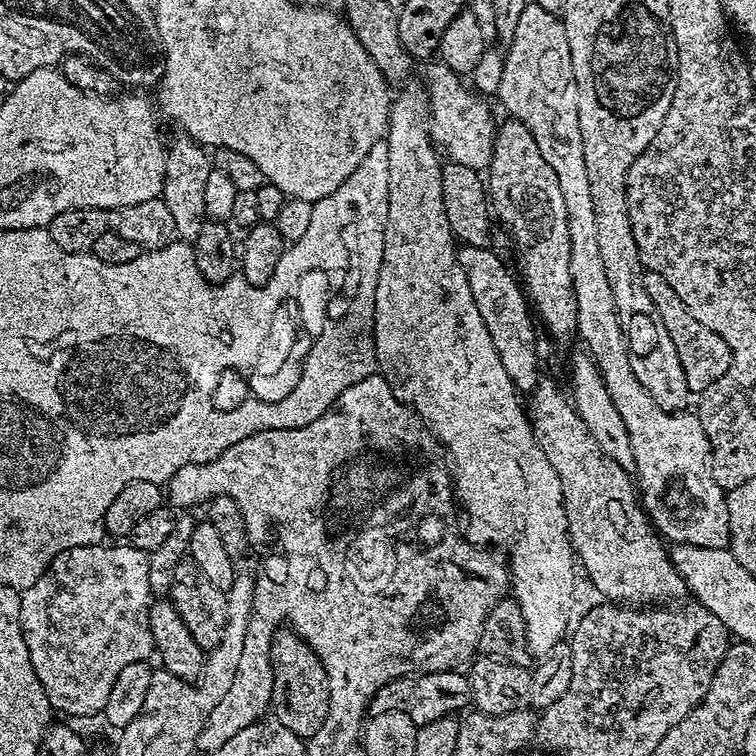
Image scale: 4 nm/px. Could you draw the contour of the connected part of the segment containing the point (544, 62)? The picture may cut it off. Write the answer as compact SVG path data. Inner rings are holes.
M529 19L526 24L528 36L517 34L511 44L507 45L498 99L504 103L507 115L511 119L522 122L530 130L530 134L534 134L534 142L538 142L538 150L542 150L542 158L546 158L546 162L550 162L550 170L558 174L558 186L562 186L562 198L566 202L566 214L570 226L570 278L574 286L574 298L578 302L576 332L584 339L583 347L588 355L600 367L600 373L606 382L606 390L610 390L610 398L614 398L614 406L618 406L618 414L622 414L622 422L626 422L626 432L630 434L630 446L634 446L636 459L634 476L638 481L638 492L642 497L644 511L648 513L652 527L672 544L707 548L729 547L732 535L728 525L728 498L725 489L720 488L712 477L712 447L706 438L706 430L702 430L699 415L692 413L691 416L691 411L688 410L683 412L662 410L662 406L658 406L658 402L654 402L654 398L646 394L642 382L634 378L634 370L630 370L628 344L624 340L620 315L614 306L610 278L606 278L606 270L602 266L602 254L598 250L598 218L594 218L594 201L590 199L590 178L586 178L586 154L582 154L582 130L578 122L578 86L574 82L570 42L566 42L564 26L559 19L540 19L544 20Z

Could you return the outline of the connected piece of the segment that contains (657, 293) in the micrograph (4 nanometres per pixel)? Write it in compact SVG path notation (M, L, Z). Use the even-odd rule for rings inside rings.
M645 271L644 281L646 294L650 294L650 302L658 306L658 314L662 314L662 322L666 322L666 330L670 330L674 350L678 350L678 358L686 370L689 393L699 394L706 391L711 384L718 382L718 378L722 378L722 374L726 374L732 361L732 351L728 349L726 342L722 342L722 338L714 334L714 330L706 330L706 326L702 326L702 322L694 319L690 310L686 310L686 306L682 306L682 298L678 298L678 294L670 290L666 278Z

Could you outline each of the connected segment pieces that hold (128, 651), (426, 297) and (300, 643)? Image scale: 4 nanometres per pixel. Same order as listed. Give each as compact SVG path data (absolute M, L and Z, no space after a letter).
M116 542L113 548L107 548L107 543L91 544L90 546L74 546L70 550L62 550L48 563L48 568L34 582L34 586L23 589L20 598L20 629L26 642L28 661L34 666L34 674L38 674L38 682L42 682L42 690L46 690L46 698L50 698L53 709L57 713L65 712L68 716L97 716L103 713L106 698L110 698L110 690L114 687L114 678L122 674L122 669L132 663L147 661L153 655L152 635L148 621L148 606L153 595L149 580L150 566L148 565L149 553L132 547L128 542Z
M423 91L422 93L404 92L401 96L397 95L393 99L392 109L388 115L388 130L386 133L388 157L390 158L390 194L388 195L388 213L386 214L386 230L384 231L384 253L382 254L382 266L378 270L378 282L374 290L374 314L372 315L374 356L377 361L383 362L383 360L390 359L391 356L408 356L411 352L416 352L416 357L412 360L412 373L408 376L408 384L412 387L411 407L416 409L416 413L419 414L421 420L428 425L428 429L436 437L441 449L446 450L454 481L454 496L462 505L463 519L464 516L468 519L468 528L466 524L467 539L477 546L504 544L505 550L508 551L506 563L510 569L510 592L516 601L516 605L522 610L524 638L528 645L529 653L533 657L543 658L550 650L554 650L556 644L561 643L569 635L570 625L574 620L572 603L576 600L576 568L578 572L578 560L572 551L572 540L568 536L568 519L566 518L564 499L562 498L562 482L558 482L558 474L554 474L554 466L550 466L550 458L546 458L542 446L538 446L538 442L534 438L532 421L528 419L528 413L522 400L520 404L519 398L521 399L521 397L518 395L516 385L512 383L510 374L506 374L506 366L502 366L502 358L490 338L490 330L486 330L482 314L474 302L474 294L470 290L470 282L466 278L466 270L460 264L458 241L453 236L450 230L450 222L446 218L442 156L433 141L430 131L431 123L432 111L428 108L428 96Z
M295 630L277 631L270 640L270 712L286 730L295 736L307 738L318 734L328 717L330 695L328 692L328 672L322 666L318 654Z

